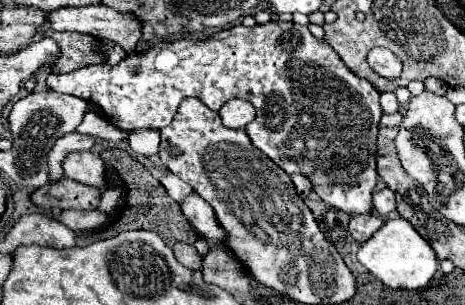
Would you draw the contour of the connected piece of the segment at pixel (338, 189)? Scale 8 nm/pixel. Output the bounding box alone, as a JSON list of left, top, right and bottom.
[46,21,382,215]

